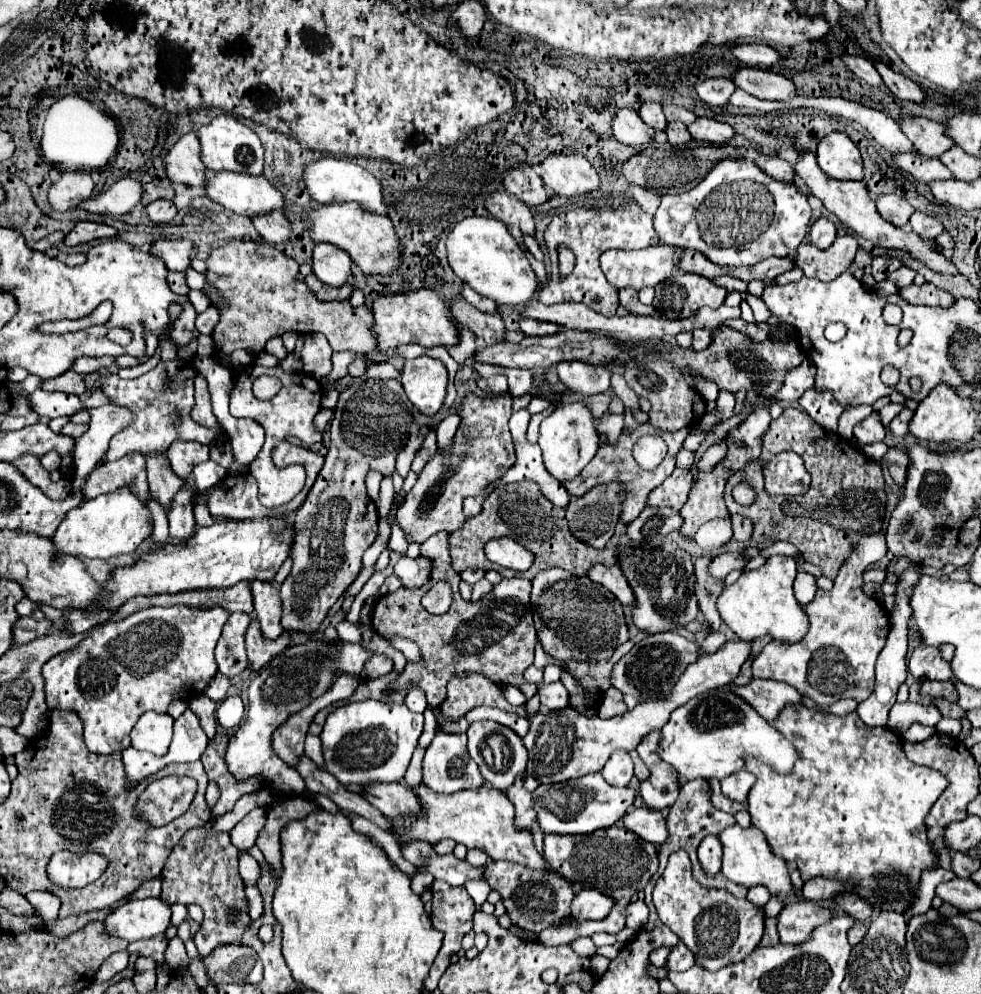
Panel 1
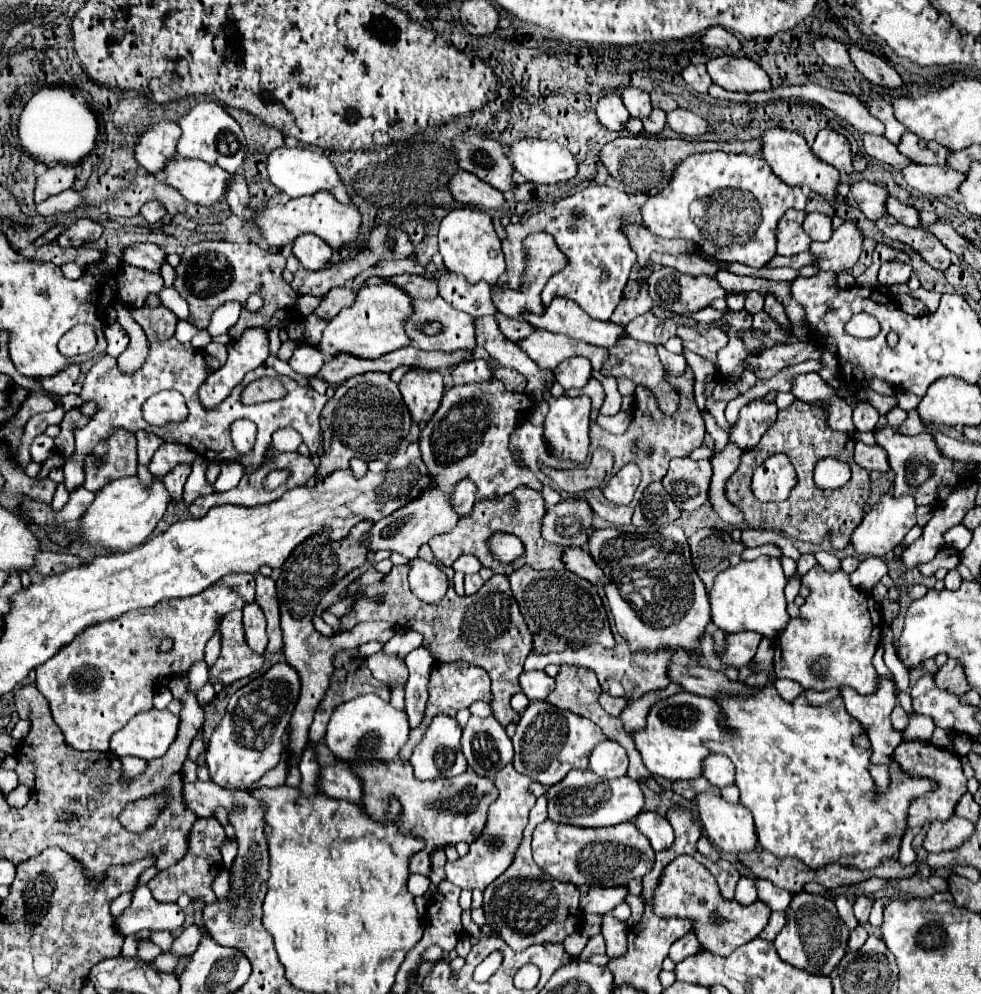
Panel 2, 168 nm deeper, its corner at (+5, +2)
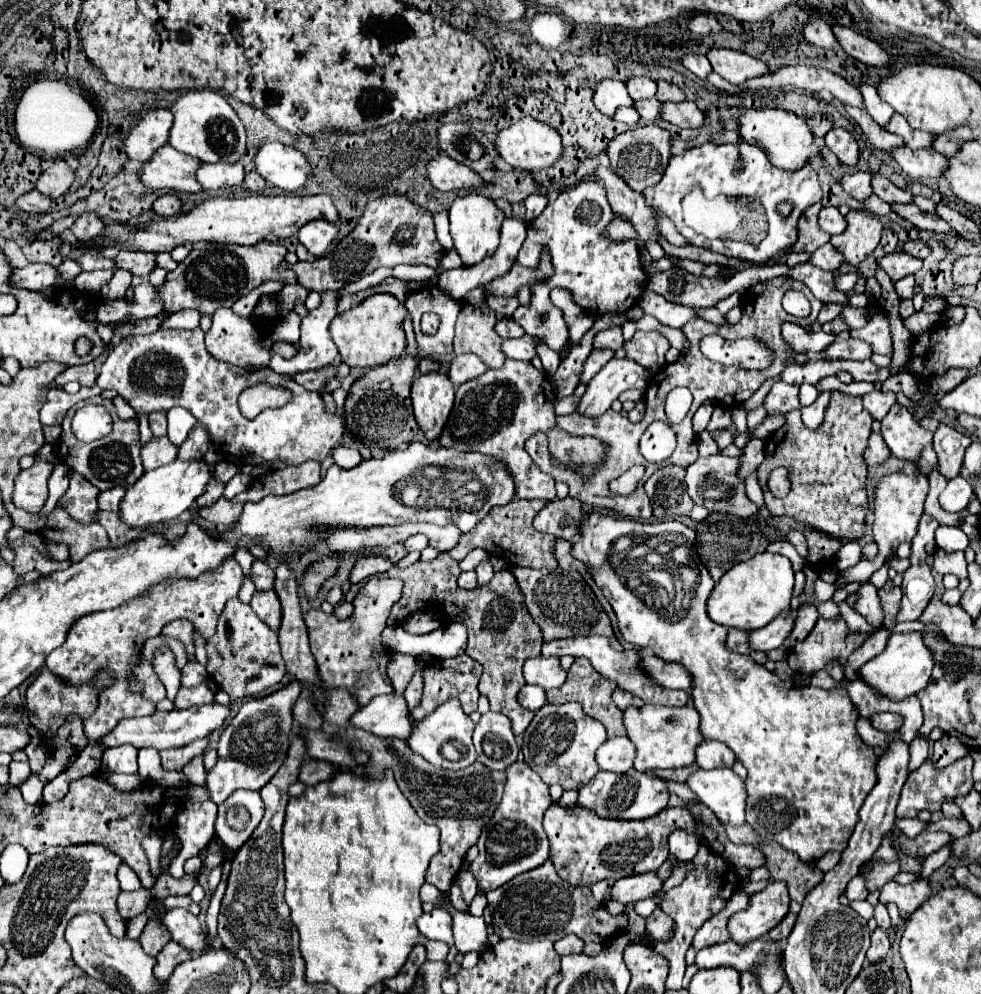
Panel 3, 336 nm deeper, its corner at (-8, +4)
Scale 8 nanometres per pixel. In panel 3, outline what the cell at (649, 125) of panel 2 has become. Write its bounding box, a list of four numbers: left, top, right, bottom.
[633,97,659,121]

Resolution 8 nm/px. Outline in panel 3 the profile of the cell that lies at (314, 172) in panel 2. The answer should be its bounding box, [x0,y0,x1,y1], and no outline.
[253,143,311,191]

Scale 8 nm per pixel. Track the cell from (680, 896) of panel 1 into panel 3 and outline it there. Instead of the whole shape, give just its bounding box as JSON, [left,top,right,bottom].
[729,881,789,943]

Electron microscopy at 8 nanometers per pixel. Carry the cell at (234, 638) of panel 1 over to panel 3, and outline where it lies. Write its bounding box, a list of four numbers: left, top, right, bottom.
[205,597,285,703]

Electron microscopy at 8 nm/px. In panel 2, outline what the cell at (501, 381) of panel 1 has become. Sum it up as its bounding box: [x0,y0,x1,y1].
[452,359,492,385]

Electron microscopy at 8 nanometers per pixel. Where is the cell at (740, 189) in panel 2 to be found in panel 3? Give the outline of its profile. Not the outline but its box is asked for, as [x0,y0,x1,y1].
[653,142,821,263]

